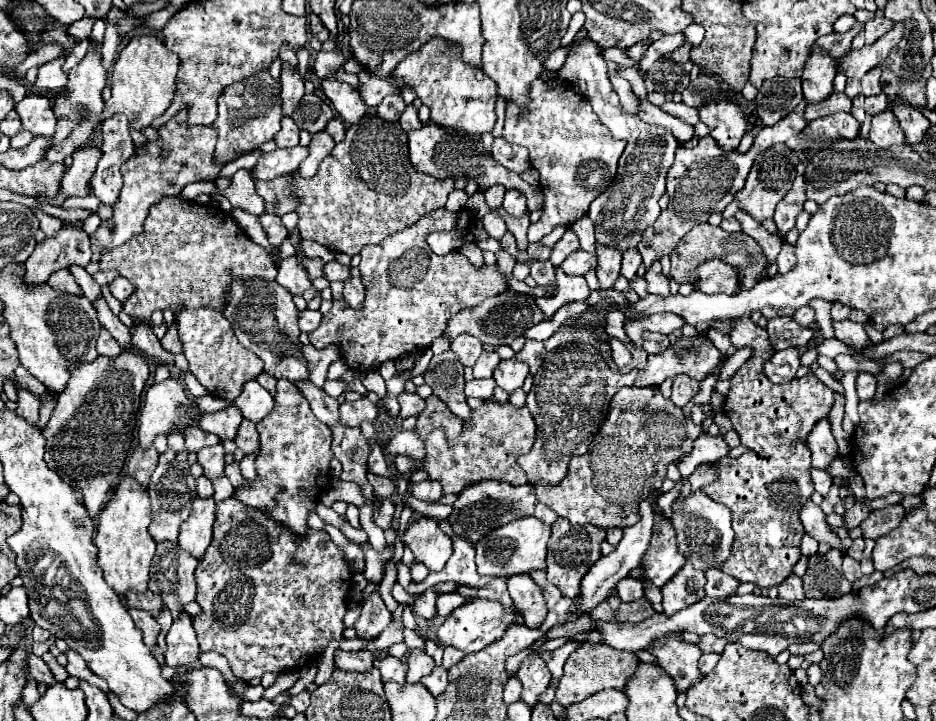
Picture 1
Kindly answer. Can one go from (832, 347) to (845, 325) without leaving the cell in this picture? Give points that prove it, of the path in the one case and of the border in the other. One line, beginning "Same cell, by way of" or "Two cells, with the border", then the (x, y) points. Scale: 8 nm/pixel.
Two cells, with the border (834, 337), (844, 342), (844, 344), (847, 344), (850, 348), (852, 348), (853, 351), (856, 351), (858, 354)

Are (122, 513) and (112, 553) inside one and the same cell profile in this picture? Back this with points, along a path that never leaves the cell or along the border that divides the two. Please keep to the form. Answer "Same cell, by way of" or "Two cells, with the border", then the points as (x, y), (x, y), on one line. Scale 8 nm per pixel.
Same cell, by way of (113, 533)

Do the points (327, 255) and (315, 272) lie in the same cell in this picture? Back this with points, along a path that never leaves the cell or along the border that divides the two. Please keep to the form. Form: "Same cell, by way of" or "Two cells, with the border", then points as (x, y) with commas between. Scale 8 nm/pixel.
Two cells, with the border (298, 249), (303, 253), (304, 256), (307, 256), (307, 258), (322, 258), (325, 261), (325, 264)

